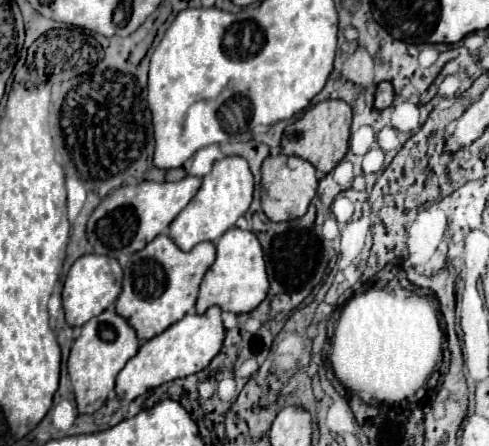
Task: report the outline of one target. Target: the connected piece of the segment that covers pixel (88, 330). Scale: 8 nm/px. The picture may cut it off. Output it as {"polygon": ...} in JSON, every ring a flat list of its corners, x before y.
{"polygon":[[108,307,108,311,102,311,100,315,84,323,82,333,72,343,70,357,68,357,68,375,72,381,78,413,90,415,104,405,110,391,114,389,118,371,128,363,128,359,132,359,138,353,138,347,140,343,136,331,132,331,132,327,124,317,116,315,114,307]]}

